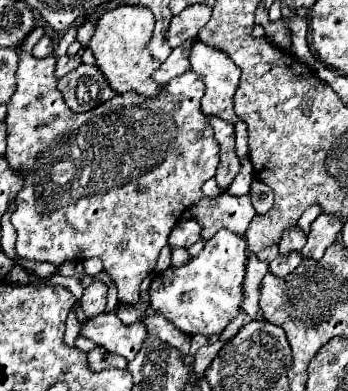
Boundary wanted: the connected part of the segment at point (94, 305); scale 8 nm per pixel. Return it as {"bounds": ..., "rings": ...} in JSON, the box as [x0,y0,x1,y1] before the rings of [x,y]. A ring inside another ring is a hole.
{"bounds":[79,280,107,318],"rings":[[[93,280],[85,290],[83,296],[79,300],[81,310],[85,312],[87,318],[101,314],[105,310],[105,302],[107,302],[107,286],[101,280]]]}

